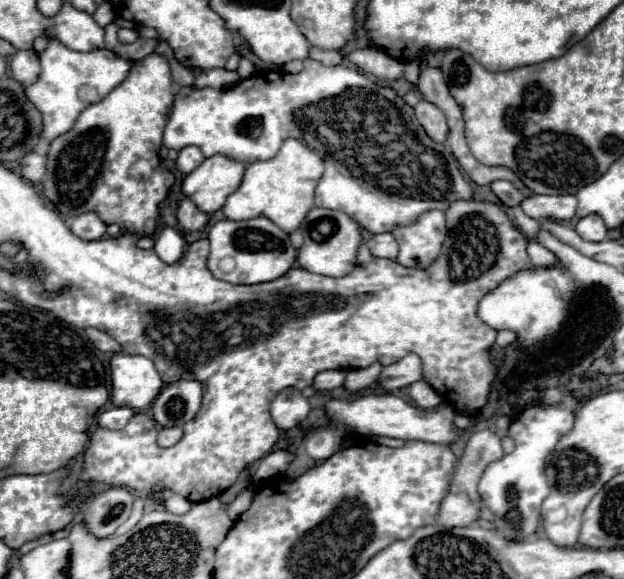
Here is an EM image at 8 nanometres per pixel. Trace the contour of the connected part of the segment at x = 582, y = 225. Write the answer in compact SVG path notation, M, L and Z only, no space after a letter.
M587 215L579 219L575 231L585 239L585 241L603 241L607 239L607 227L599 215Z

